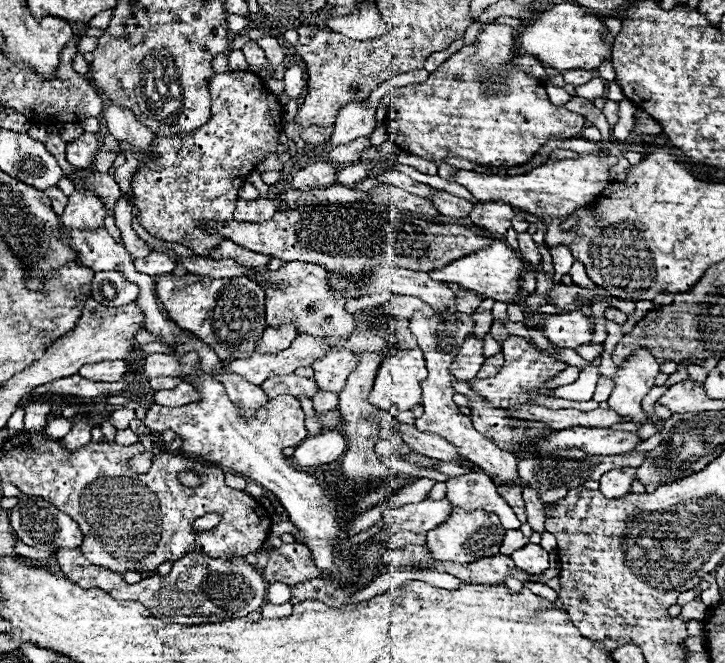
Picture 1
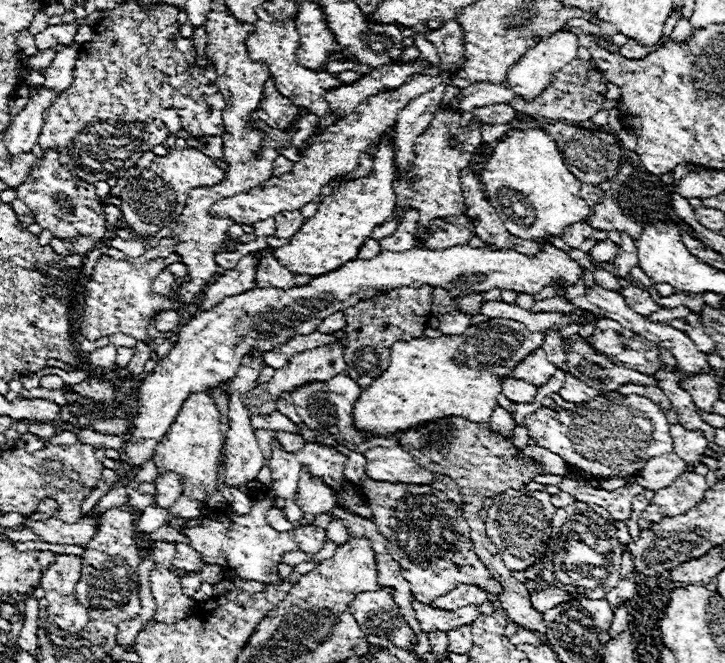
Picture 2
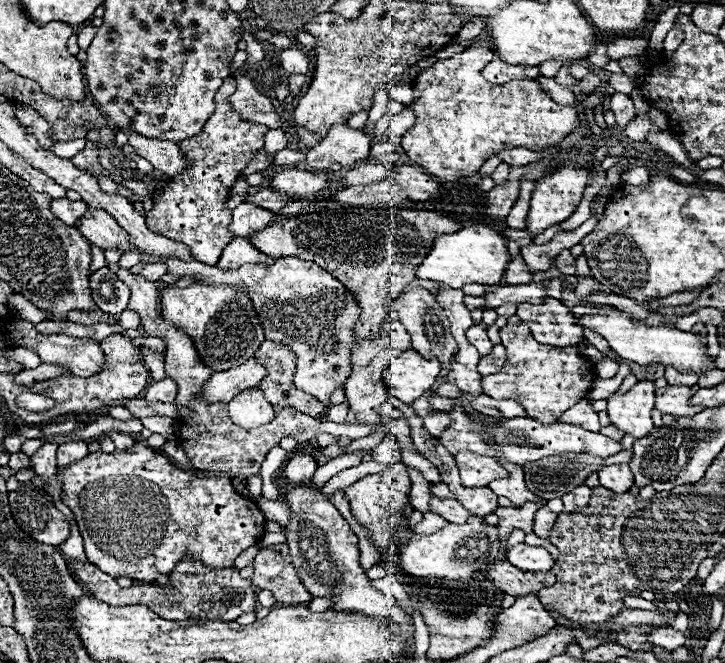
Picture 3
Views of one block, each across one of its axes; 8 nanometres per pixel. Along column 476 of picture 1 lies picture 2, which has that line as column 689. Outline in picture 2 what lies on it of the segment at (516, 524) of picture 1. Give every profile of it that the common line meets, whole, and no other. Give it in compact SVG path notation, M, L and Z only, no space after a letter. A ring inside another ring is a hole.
M684 472L670 488L662 488L662 492L654 492L652 504L660 506L666 516L678 516L696 508L704 500L704 492L708 490L706 478L694 472Z

